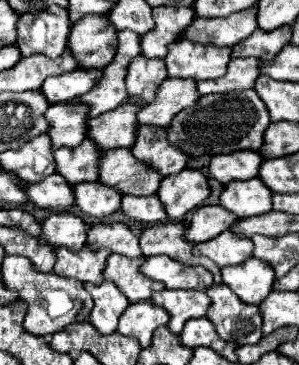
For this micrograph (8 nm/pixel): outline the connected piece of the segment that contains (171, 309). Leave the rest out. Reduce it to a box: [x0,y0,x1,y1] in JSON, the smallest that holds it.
[150,289,210,335]

